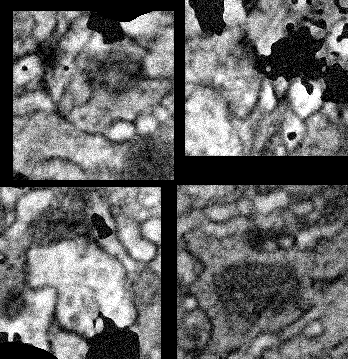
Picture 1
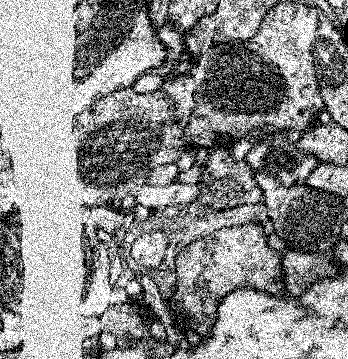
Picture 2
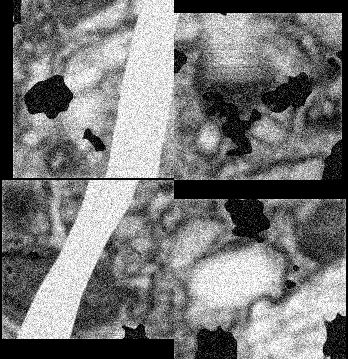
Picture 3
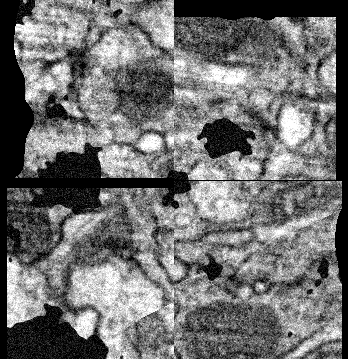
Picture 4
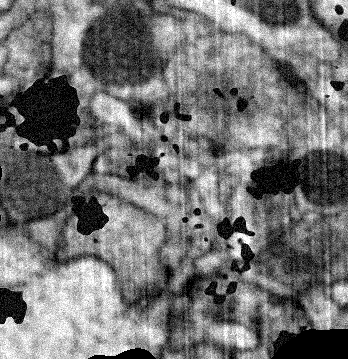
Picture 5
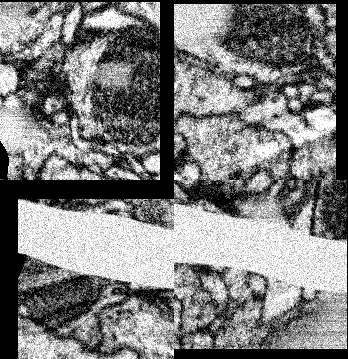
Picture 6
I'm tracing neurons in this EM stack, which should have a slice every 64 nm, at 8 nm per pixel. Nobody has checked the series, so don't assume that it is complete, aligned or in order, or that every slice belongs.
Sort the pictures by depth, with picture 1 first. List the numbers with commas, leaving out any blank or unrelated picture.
1, 4, 3, 6, 5, 2

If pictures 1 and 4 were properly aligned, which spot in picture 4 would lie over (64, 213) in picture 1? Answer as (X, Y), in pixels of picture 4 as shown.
(109, 236)

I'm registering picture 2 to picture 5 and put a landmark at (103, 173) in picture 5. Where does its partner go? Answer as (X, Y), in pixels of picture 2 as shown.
(251, 204)

